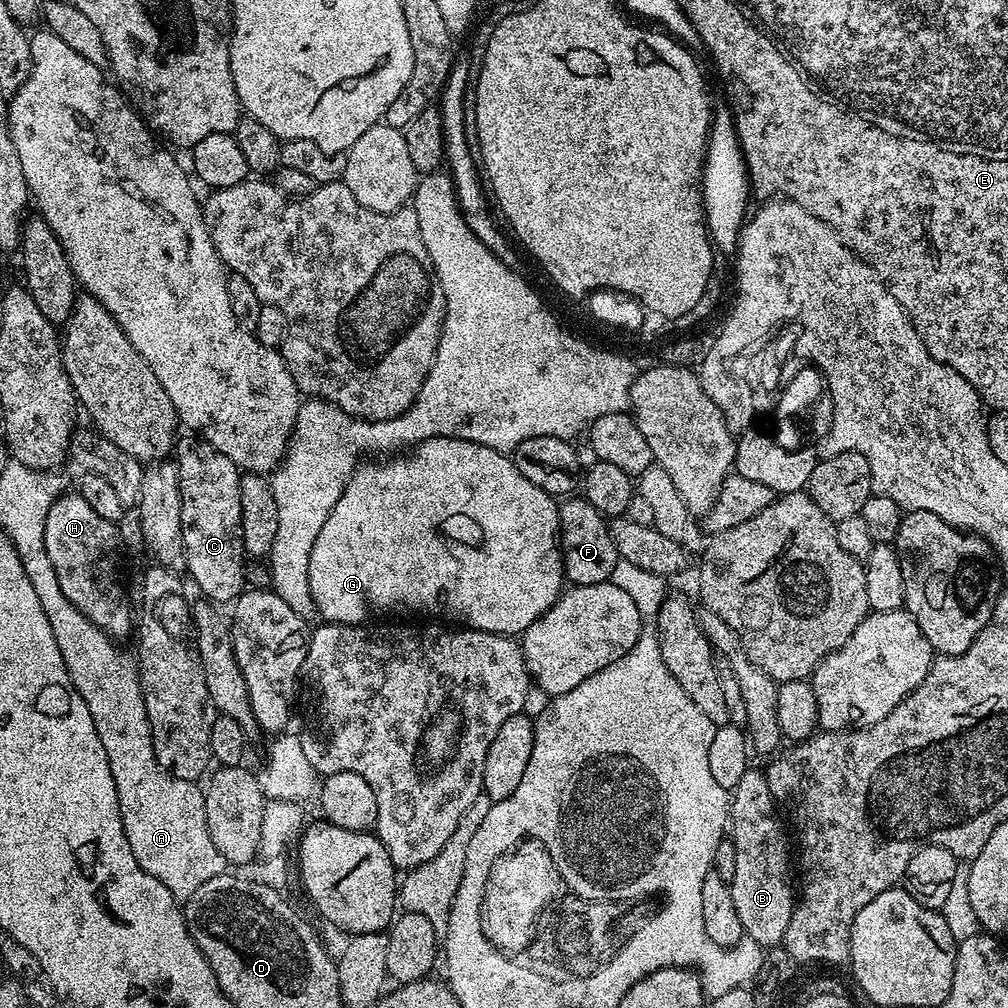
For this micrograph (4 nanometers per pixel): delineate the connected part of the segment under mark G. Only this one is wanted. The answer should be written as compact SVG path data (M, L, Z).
M435 436L415 445L407 454L388 458L385 464L364 462L352 473L342 498L330 510L326 526L318 530L310 550L310 594L314 594L316 611L330 624L362 624L371 621L375 612L421 612L424 618L439 618L456 626L493 632L499 636L519 637L560 597L566 584L564 558L560 550L560 510L546 490L534 486L512 460L511 455L453 436Z

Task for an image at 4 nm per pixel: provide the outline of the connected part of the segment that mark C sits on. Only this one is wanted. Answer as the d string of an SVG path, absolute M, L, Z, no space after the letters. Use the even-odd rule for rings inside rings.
M188 434L174 449L174 463L182 494L182 542L186 572L200 587L199 595L217 605L231 605L245 591L244 539L242 538L241 469L226 454Z

